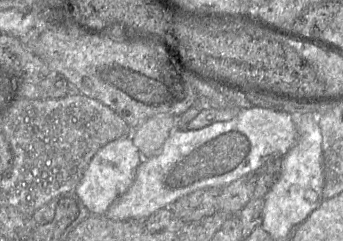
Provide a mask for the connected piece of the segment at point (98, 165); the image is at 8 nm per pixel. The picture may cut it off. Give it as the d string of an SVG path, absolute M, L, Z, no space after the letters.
M131 138L111 141L93 156L75 188L75 193L91 215L105 215L109 207L132 185L142 162L143 157Z

